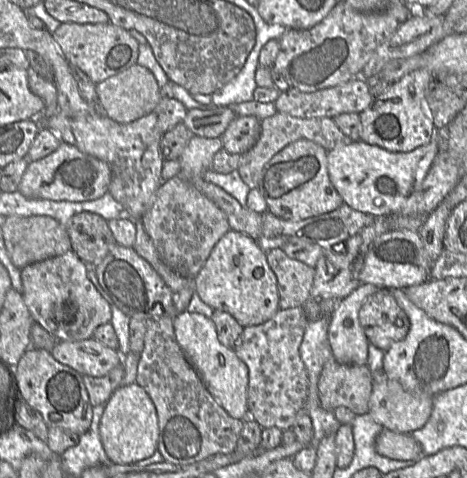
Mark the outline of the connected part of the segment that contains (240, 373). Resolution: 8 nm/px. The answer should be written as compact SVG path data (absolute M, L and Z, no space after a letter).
M184 311L173 316L173 325L180 348L199 373L210 394L233 418L238 420L248 418L248 367L233 349L219 341L212 319L200 313Z

